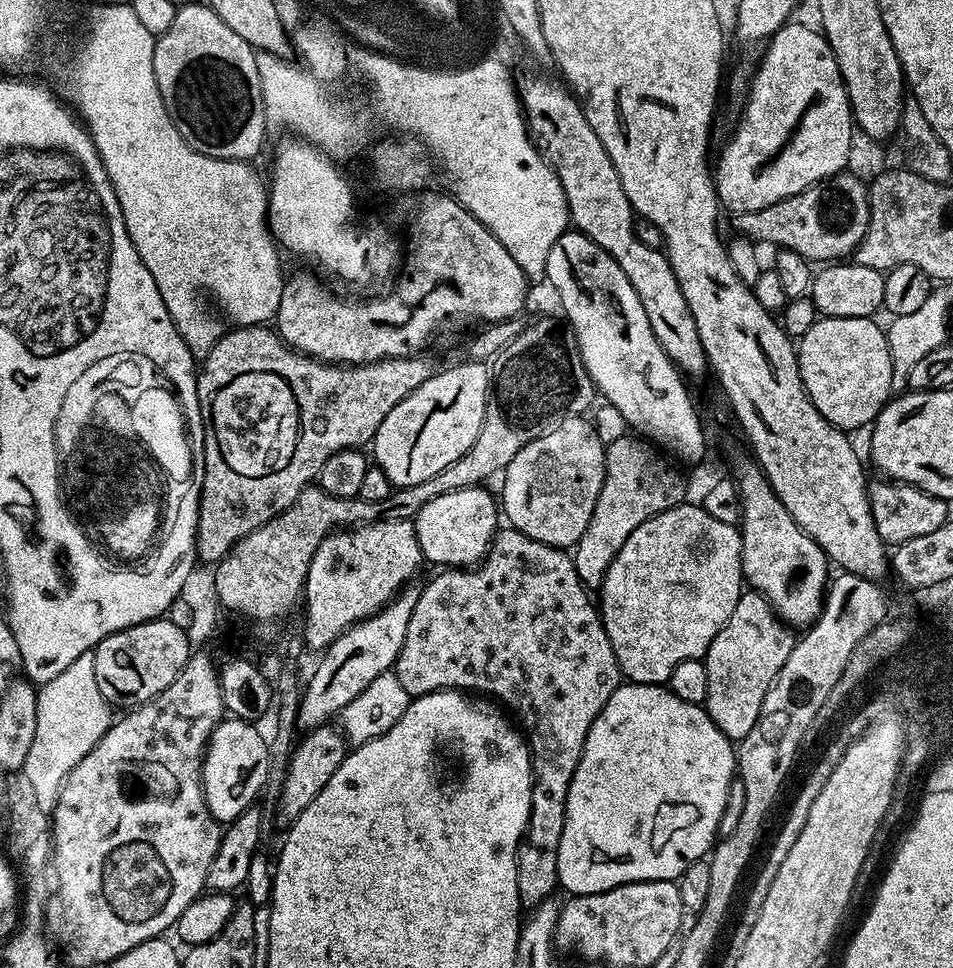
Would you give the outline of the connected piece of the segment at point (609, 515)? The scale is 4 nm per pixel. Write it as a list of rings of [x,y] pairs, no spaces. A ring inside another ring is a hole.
[[[625,434],[618,438],[618,442],[606,445],[602,494],[598,494],[586,534],[582,534],[571,553],[578,578],[585,588],[599,589],[610,562],[614,562],[618,550],[626,546],[626,538],[630,538],[630,534],[634,534],[642,522],[685,503],[684,476],[675,466],[657,445],[636,434]]]

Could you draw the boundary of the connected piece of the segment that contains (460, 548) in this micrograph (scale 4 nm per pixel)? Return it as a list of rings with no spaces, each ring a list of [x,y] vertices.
[[[477,486],[454,490],[450,494],[442,494],[442,498],[434,498],[434,502],[426,502],[426,506],[416,512],[416,537],[427,563],[463,568],[475,566],[483,560],[498,531],[498,500],[486,489],[487,487]]]

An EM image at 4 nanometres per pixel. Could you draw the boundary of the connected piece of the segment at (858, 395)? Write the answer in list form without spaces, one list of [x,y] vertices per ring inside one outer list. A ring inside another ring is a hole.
[[[826,316],[817,318],[814,326],[799,337],[798,355],[800,357],[800,377],[812,405],[832,425],[841,430],[871,425],[884,409],[892,391],[892,359],[888,349],[888,338],[883,327],[876,325],[875,319],[863,316]]]

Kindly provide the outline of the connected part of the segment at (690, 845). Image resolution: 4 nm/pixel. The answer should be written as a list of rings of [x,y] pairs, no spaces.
[[[621,683],[620,687],[610,694],[610,702],[602,706],[602,714],[594,718],[594,726],[586,734],[584,749],[580,755],[578,766],[574,770],[574,778],[570,782],[570,790],[566,794],[566,826],[562,826],[562,842],[558,842],[558,878],[559,887],[573,896],[598,894],[623,884],[637,884],[643,880],[674,880],[680,876],[696,860],[705,859],[717,843],[718,822],[722,822],[722,814],[726,810],[726,798],[730,794],[732,781],[737,779],[737,749],[718,726],[708,717],[707,707],[682,702],[666,686],[658,684]]]

